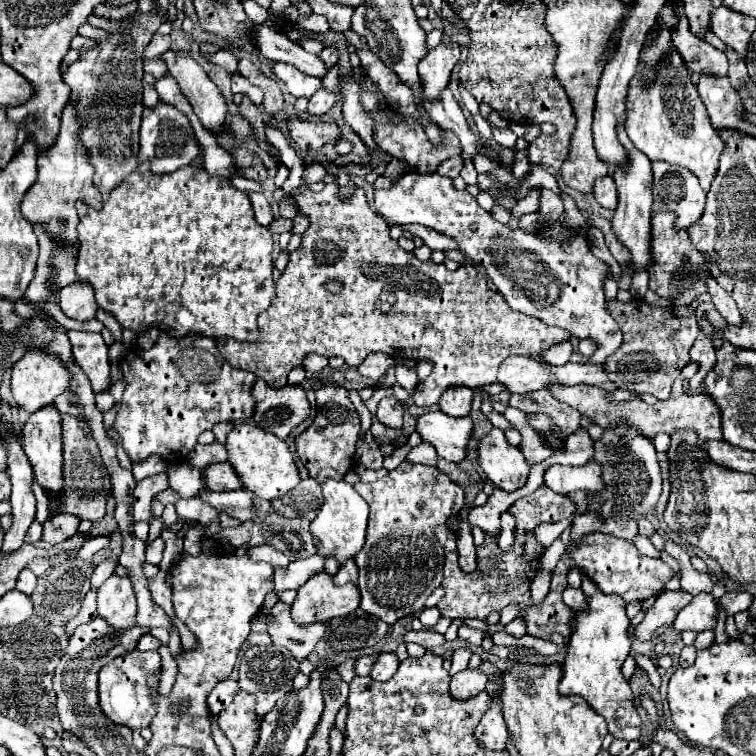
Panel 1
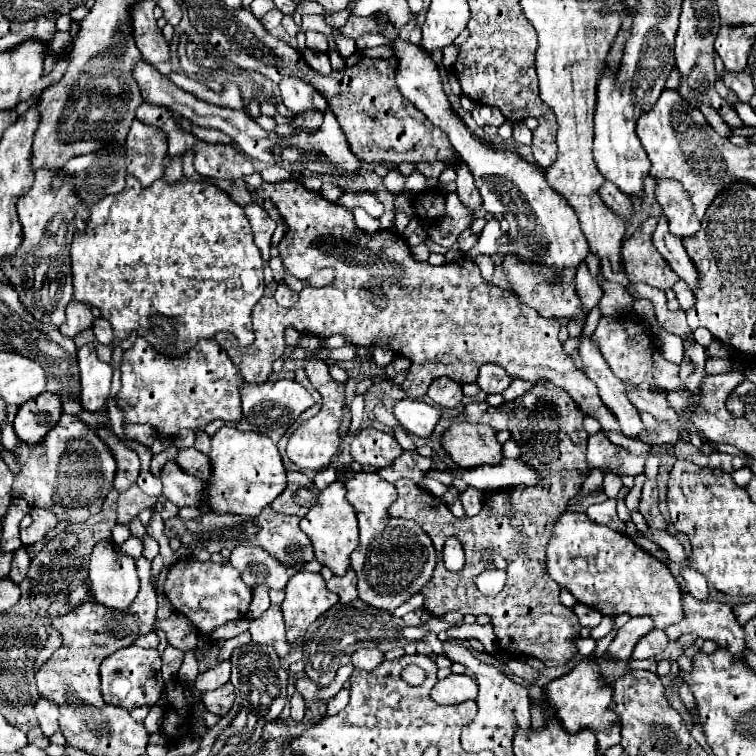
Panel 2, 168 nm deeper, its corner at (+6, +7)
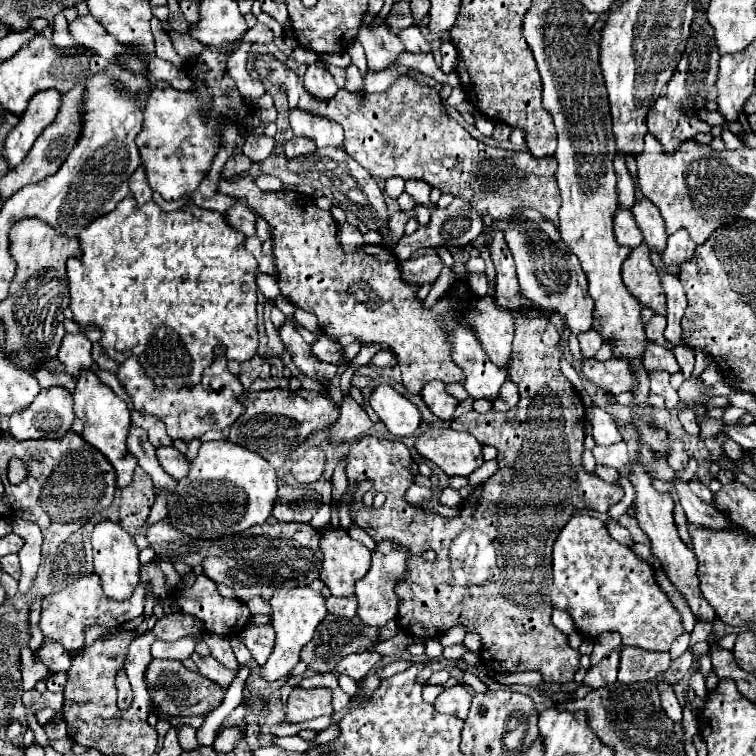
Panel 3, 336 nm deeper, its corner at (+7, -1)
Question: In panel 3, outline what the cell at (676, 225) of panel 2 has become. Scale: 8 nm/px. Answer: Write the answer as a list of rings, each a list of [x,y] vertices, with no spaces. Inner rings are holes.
[[[680,229],[672,237],[668,237],[668,245],[666,245],[666,251],[662,255],[662,261],[668,265],[684,263],[694,255],[694,249],[696,249],[696,243],[692,243],[688,231]]]

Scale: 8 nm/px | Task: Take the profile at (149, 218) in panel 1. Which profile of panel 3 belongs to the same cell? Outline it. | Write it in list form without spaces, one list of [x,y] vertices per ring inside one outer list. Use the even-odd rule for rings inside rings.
[[[128,195],[114,211],[90,223],[78,239],[82,255],[72,257],[66,263],[70,309],[74,313],[74,321],[82,327],[88,323],[100,325],[104,335],[98,343],[118,363],[136,355],[156,385],[178,389],[182,385],[200,383],[202,371],[212,363],[216,345],[226,347],[226,357],[238,363],[252,359],[258,351],[258,263],[244,247],[246,235],[240,235],[240,231],[228,225],[222,213],[204,211],[194,203],[166,213],[154,201],[138,207],[136,199]]]

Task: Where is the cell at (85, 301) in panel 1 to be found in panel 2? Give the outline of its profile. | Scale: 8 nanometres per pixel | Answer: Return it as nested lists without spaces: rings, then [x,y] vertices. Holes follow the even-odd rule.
[[[71,301],[67,305],[67,321],[59,327],[61,335],[73,339],[75,335],[79,335],[85,329],[93,327],[93,315],[89,311],[89,307],[85,303],[79,301]]]

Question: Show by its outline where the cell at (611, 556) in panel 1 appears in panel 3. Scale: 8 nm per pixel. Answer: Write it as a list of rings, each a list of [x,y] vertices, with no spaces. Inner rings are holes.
[[[586,513],[572,515],[554,541],[552,567],[552,603],[572,615],[578,633],[584,637],[618,631],[624,645],[668,651],[672,641],[684,633],[682,617],[660,589],[654,569],[638,559],[630,547],[616,543],[600,519]]]

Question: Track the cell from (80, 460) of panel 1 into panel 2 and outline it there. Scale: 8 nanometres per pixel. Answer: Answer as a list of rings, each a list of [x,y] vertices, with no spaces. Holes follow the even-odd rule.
[[[63,413],[41,443],[17,443],[11,453],[17,453],[21,469],[21,475],[13,481],[13,499],[25,499],[29,507],[49,509],[59,521],[85,523],[101,511],[107,493],[113,489],[113,475],[117,471],[113,453],[93,429],[73,415]]]

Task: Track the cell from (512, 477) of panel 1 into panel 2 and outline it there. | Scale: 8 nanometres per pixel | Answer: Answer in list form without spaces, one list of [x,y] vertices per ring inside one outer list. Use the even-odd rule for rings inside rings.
[[[453,423],[443,431],[443,449],[461,469],[501,461],[501,443],[489,425]]]

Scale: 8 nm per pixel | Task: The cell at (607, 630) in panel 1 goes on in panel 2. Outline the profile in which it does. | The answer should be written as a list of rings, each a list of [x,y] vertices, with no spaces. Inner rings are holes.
[[[593,659],[581,661],[571,673],[551,681],[545,687],[545,695],[547,695],[549,705],[555,709],[559,723],[565,727],[567,733],[573,735],[575,731],[591,729],[597,737],[597,745],[601,751],[605,751],[621,741],[619,719],[613,711],[609,711],[609,703],[613,699],[613,689],[609,689],[609,685],[601,681],[599,665]]]

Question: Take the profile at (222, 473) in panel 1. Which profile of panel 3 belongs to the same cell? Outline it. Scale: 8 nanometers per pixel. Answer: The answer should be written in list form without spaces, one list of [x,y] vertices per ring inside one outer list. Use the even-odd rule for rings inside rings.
[[[158,447],[158,449],[156,449],[156,455],[158,455],[158,461],[160,461],[162,469],[164,469],[170,477],[174,477],[176,481],[188,477],[190,463],[188,463],[188,459],[186,459],[182,453],[178,453],[174,447]]]

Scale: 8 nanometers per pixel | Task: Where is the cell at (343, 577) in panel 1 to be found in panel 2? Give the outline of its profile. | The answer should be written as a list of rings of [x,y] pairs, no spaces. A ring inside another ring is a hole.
[[[349,569],[347,575],[343,575],[343,577],[331,577],[331,581],[327,581],[327,589],[333,591],[335,595],[339,595],[339,599],[343,603],[353,601],[357,597],[355,585],[357,585],[357,577],[355,577],[353,569]]]

